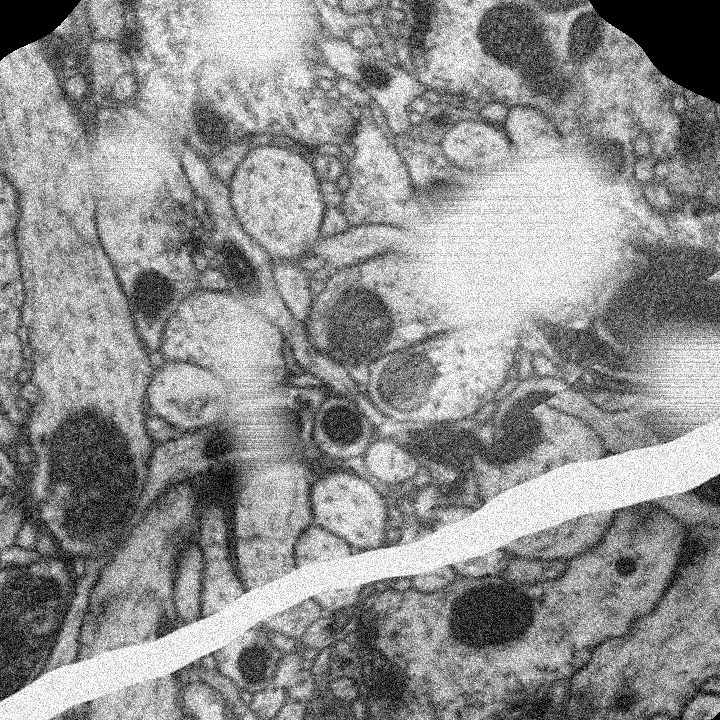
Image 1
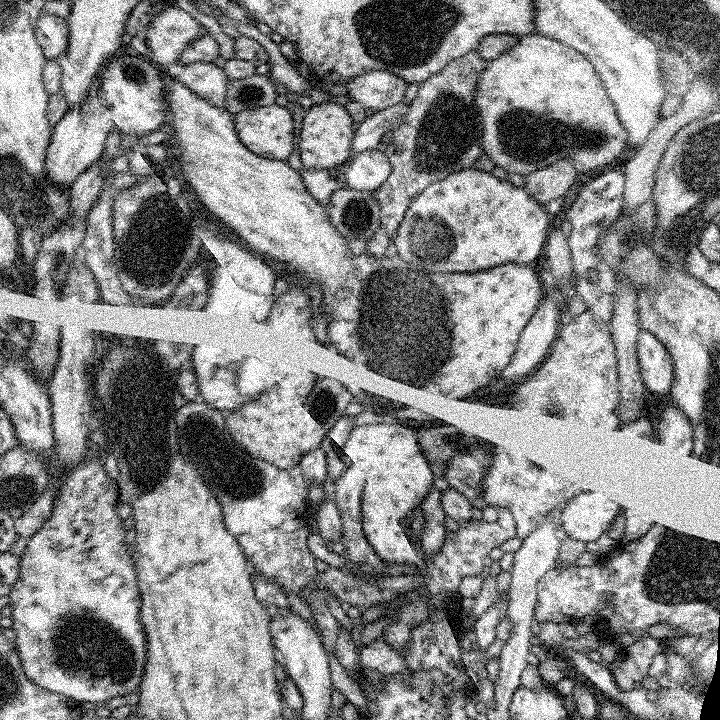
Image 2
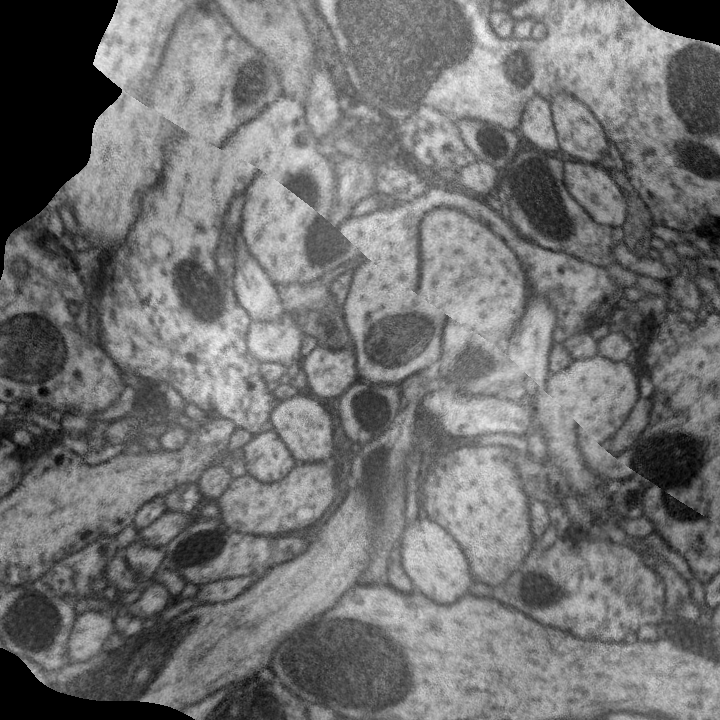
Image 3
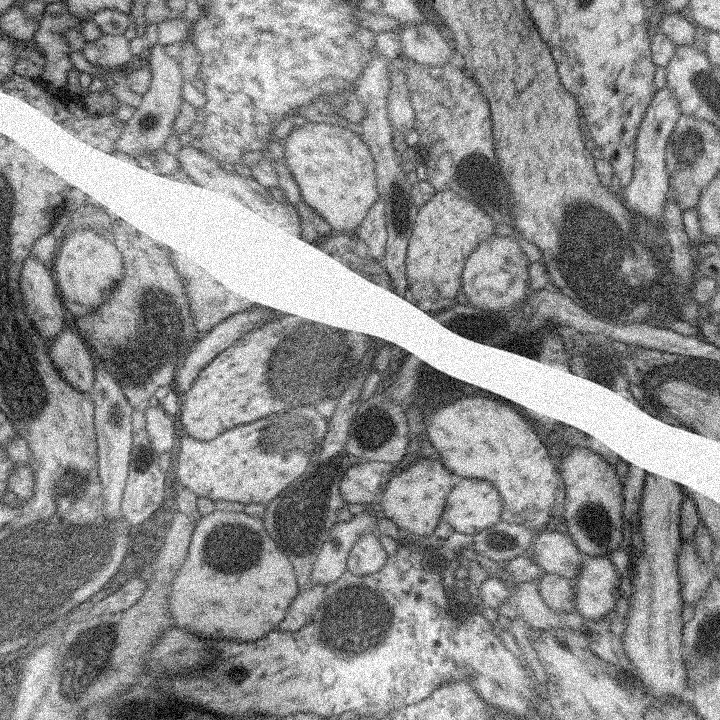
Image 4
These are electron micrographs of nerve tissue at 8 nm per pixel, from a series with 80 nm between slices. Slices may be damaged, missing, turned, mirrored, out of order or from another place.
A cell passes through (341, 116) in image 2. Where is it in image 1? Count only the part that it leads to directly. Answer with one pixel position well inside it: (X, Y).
(351, 508)

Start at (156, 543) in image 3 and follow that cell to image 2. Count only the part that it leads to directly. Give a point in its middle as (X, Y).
(206, 81)

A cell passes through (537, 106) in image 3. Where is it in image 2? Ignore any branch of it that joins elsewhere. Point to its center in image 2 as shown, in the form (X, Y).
(654, 362)

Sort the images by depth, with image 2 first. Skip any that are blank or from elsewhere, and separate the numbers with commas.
2, 4, 1, 3

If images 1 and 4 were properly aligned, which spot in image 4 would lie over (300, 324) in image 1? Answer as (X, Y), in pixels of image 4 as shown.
(386, 271)

